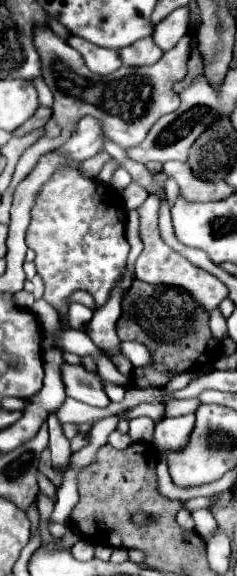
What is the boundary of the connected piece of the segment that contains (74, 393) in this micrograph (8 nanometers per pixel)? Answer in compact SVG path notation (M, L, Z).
M64 364L62 366L62 380L66 384L66 394L74 400L80 400L90 406L106 408L110 404L110 398L106 396L104 382L98 374L86 372L80 364Z

